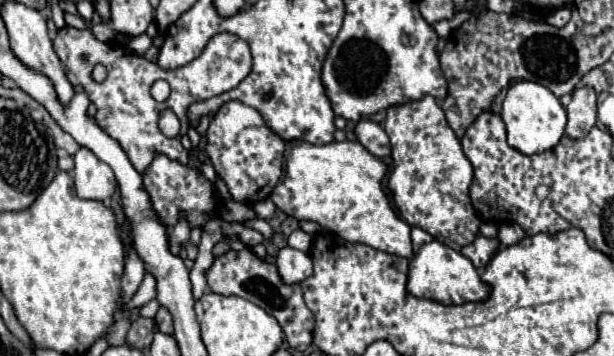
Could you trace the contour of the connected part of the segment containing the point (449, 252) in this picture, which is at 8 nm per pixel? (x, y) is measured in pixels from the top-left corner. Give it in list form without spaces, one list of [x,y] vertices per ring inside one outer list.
[[[431,241],[431,243],[423,245],[411,259],[407,291],[415,297],[431,299],[431,301],[437,301],[443,305],[479,303],[479,301],[489,299],[489,295],[491,295],[491,287],[485,281],[481,281],[473,263],[467,257],[463,257],[459,251],[447,247],[439,241]]]

